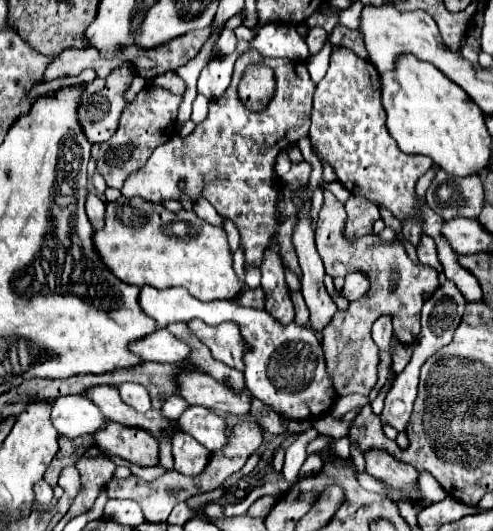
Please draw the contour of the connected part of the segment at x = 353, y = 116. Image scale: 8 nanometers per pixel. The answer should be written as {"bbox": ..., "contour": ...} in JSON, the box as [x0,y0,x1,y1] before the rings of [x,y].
{"bbox":[309,47,433,219],"contour":[[[347,47],[333,51],[329,71],[317,85],[309,139],[353,195],[387,207],[397,219],[405,219],[417,211],[415,183],[429,171],[433,161],[425,155],[405,155],[393,143],[385,127],[385,109],[381,107],[379,71]]]}

